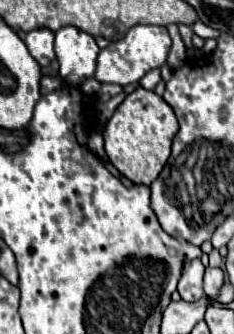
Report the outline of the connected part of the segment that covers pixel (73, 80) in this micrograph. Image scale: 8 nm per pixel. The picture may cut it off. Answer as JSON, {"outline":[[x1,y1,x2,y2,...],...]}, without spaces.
{"outline":[[63,26,55,32,55,54,63,82,81,86,95,72,99,46,91,34,75,26]]}

